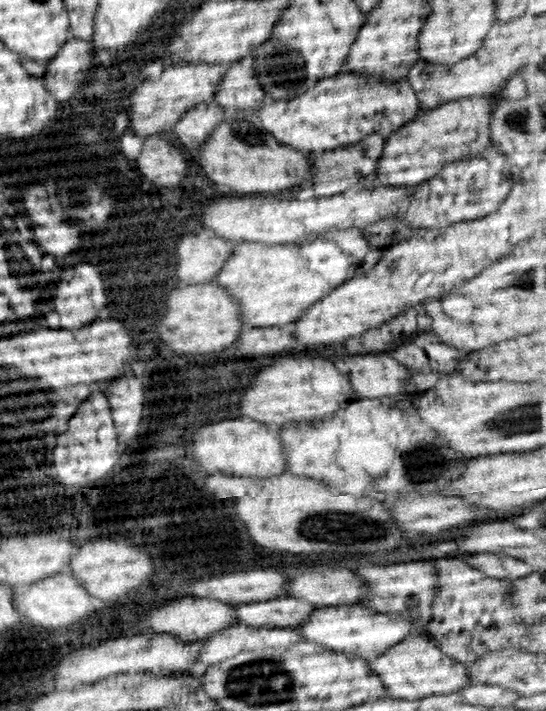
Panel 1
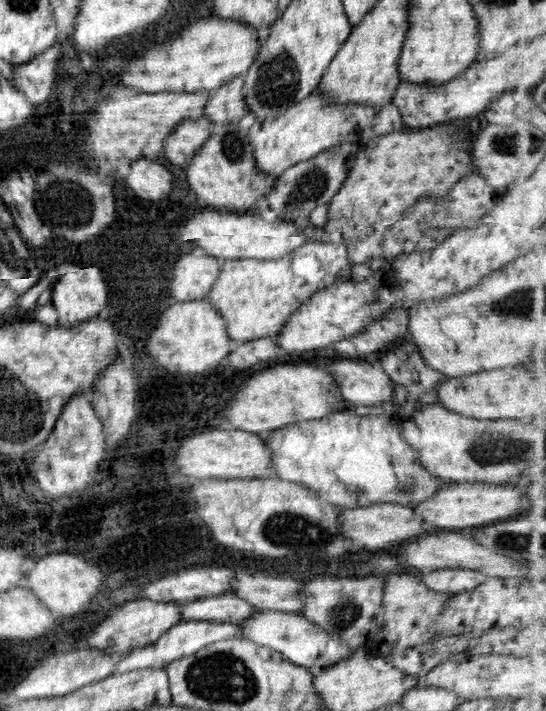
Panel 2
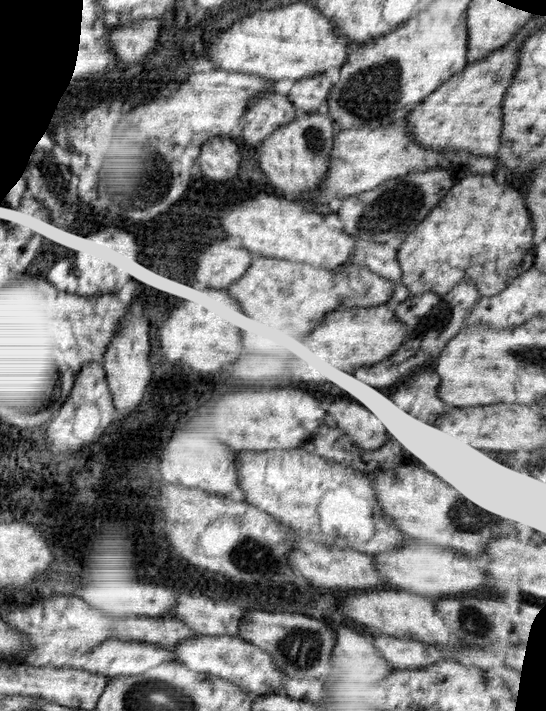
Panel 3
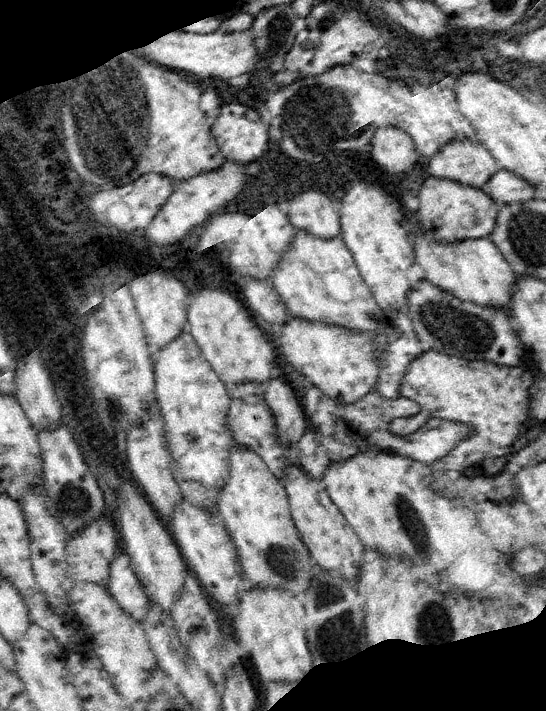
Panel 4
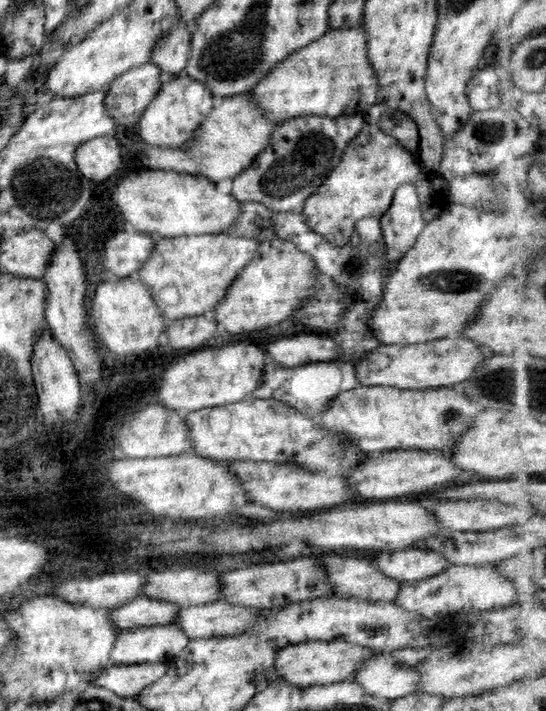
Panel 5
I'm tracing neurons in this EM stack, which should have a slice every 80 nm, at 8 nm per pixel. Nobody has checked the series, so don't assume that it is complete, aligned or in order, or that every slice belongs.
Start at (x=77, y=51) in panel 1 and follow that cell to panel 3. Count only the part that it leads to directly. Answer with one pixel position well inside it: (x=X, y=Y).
(x=134, y=43)

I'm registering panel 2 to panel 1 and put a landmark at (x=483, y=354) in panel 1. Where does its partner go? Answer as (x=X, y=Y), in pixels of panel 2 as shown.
(x=478, y=382)

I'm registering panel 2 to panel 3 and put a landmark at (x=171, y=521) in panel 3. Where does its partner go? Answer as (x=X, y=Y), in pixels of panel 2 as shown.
(x=194, y=509)

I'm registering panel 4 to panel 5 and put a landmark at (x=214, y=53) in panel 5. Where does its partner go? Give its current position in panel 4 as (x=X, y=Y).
(x=527, y=217)

